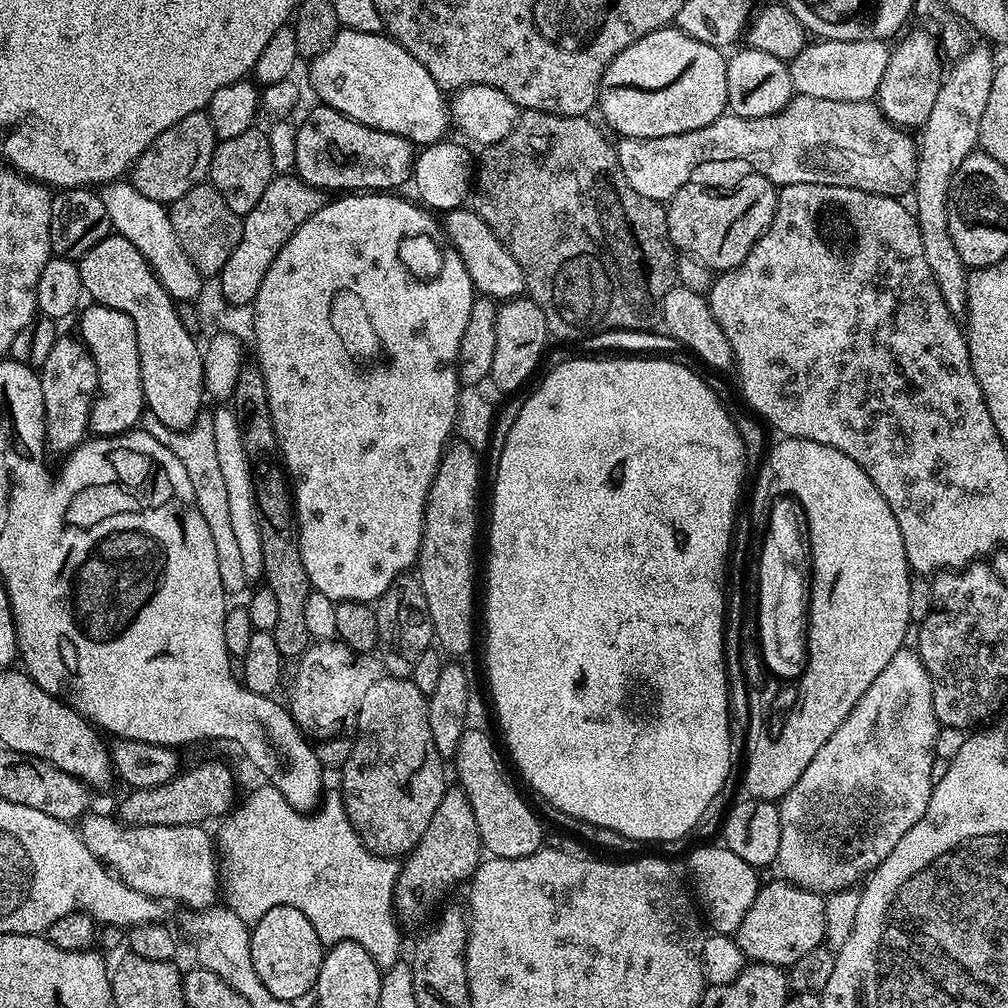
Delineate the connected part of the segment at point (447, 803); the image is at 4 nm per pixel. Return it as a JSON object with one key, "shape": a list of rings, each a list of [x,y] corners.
{"shape":[[[459,786],[445,787],[442,802],[426,826],[426,834],[416,843],[400,864],[400,877],[396,879],[394,907],[397,917],[404,920],[420,920],[455,884],[471,881],[476,868],[482,863],[482,845],[478,834],[478,822],[466,794]]]}

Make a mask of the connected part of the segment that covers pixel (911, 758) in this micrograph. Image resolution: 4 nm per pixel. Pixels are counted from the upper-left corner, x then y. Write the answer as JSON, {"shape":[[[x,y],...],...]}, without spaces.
{"shape":[[[905,646],[898,650],[898,654],[894,654],[894,658],[890,658],[886,670],[882,670],[882,674],[878,674],[878,678],[874,678],[874,682],[870,682],[870,690],[866,690],[866,694],[862,694],[858,706],[854,706],[854,710],[850,710],[846,722],[842,722],[842,726],[838,726],[838,730],[834,730],[834,734],[830,734],[830,738],[826,738],[822,750],[818,750],[818,754],[814,754],[814,762],[810,762],[810,766],[806,766],[806,770],[802,770],[802,778],[798,778],[798,782],[794,782],[794,786],[790,786],[790,790],[785,796],[780,797],[778,801],[780,841],[776,855],[776,864],[778,869],[780,868],[779,875],[798,888],[805,888],[821,894],[856,888],[861,881],[871,876],[872,871],[888,857],[890,850],[894,850],[894,846],[898,846],[898,838],[902,838],[902,834],[906,834],[906,830],[910,830],[910,826],[914,826],[914,822],[921,820],[926,814],[926,806],[930,806],[930,794],[933,786],[931,760],[937,757],[937,739],[938,725],[934,714],[930,674],[923,662],[920,661],[920,653]]]}

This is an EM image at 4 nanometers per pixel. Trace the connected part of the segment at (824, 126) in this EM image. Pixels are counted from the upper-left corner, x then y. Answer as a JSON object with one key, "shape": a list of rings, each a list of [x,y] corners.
{"shape":[[[799,94],[793,95],[792,100],[778,114],[767,116],[766,118],[742,118],[741,116],[733,116],[725,114],[718,117],[714,122],[710,122],[710,126],[702,126],[702,130],[686,130],[686,134],[670,134],[666,138],[630,138],[629,136],[617,139],[614,147],[616,149],[616,157],[618,158],[618,166],[622,166],[622,174],[626,174],[626,182],[630,182],[630,186],[634,186],[634,190],[638,190],[638,194],[642,194],[642,198],[650,198],[651,200],[659,200],[667,202],[672,199],[672,195],[679,190],[685,182],[692,182],[697,179],[696,176],[703,170],[707,164],[748,164],[751,171],[757,172],[765,176],[771,184],[783,186],[786,184],[825,184],[826,186],[846,186],[854,190],[866,190],[875,196],[894,196],[903,197],[903,192],[911,193],[916,182],[916,146],[917,141],[912,140],[905,129],[900,128],[896,124],[891,124],[882,114],[879,103],[872,100],[863,100],[862,102],[830,102],[830,98],[810,98]]]}

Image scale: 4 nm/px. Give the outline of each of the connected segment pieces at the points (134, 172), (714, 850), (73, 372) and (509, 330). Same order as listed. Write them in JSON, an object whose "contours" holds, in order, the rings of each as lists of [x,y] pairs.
{"contours":[[[[207,111],[186,114],[186,118],[170,126],[170,130],[162,130],[152,145],[137,158],[130,169],[130,182],[146,198],[171,206],[186,194],[186,190],[207,177],[217,143],[218,137]]],[[[720,844],[696,849],[690,856],[688,868],[695,890],[693,893],[709,929],[719,935],[735,933],[759,892],[757,869]]],[[[57,335],[54,350],[50,350],[44,367],[39,369],[44,403],[44,439],[47,447],[67,454],[83,444],[90,432],[90,417],[100,383],[98,366],[84,341],[75,335]]],[[[531,298],[503,301],[496,310],[496,353],[491,377],[501,393],[508,394],[520,388],[532,376],[532,371],[544,356],[544,347],[550,341],[546,314]]]]}

